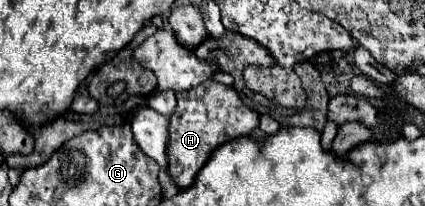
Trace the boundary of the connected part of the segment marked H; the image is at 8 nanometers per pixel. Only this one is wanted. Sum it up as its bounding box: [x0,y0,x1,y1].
[169,81,259,189]

